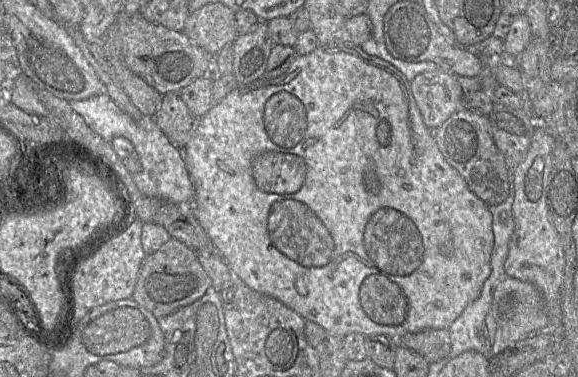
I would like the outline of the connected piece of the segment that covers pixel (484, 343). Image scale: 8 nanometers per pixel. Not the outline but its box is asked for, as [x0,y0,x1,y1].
[448,183,548,360]

